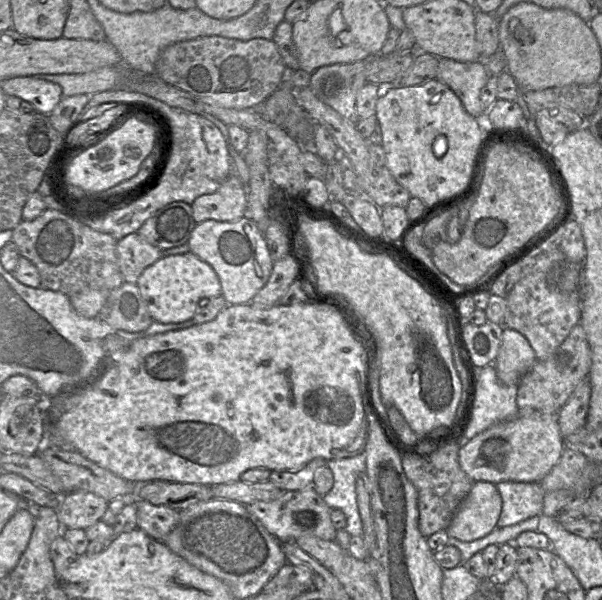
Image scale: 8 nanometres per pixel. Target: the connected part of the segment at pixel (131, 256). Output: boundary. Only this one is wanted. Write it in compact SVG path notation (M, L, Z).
M132 233L117 242L119 269L124 282L135 284L143 271L163 256L163 251Z

